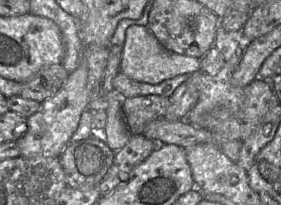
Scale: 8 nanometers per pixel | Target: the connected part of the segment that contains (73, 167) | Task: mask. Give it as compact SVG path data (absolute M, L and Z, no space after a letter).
M94 136L70 142L59 157L67 186L74 189L97 186L113 165L115 153Z

